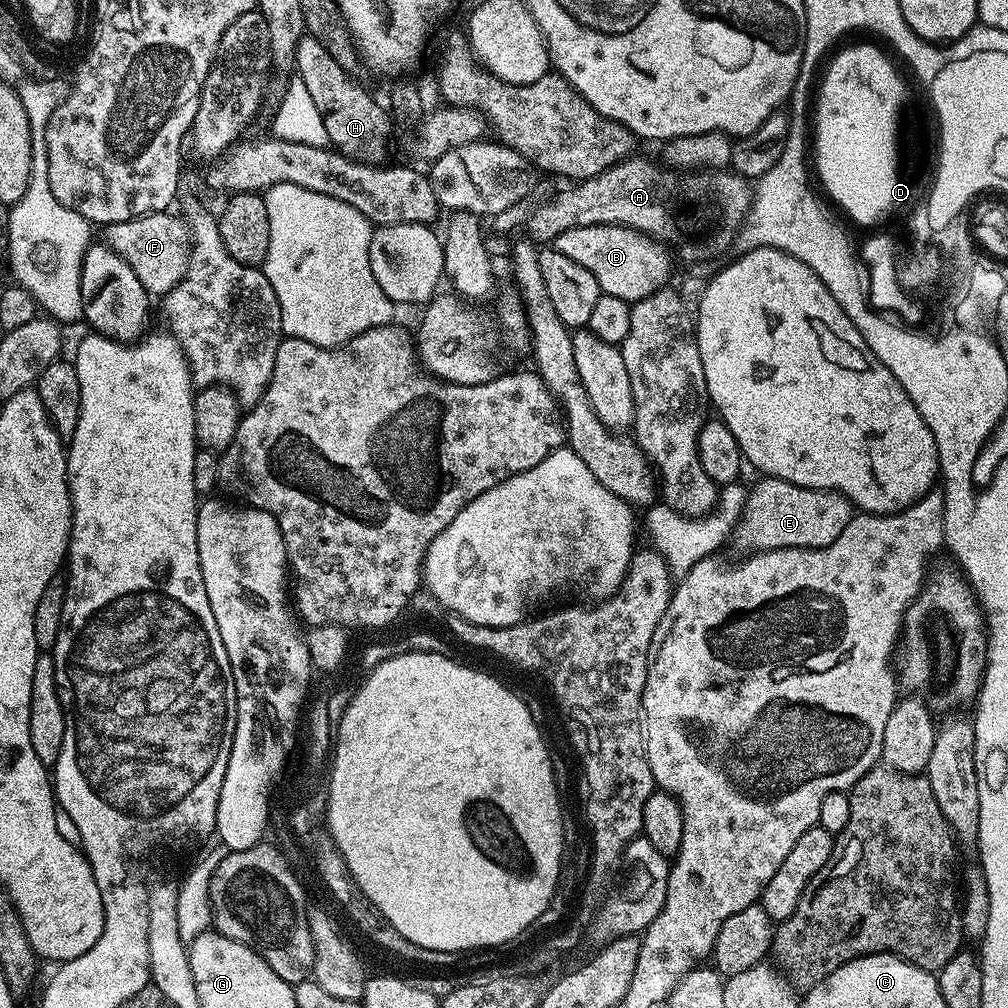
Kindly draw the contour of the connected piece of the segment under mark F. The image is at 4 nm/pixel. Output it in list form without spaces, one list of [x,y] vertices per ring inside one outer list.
[[[171,211],[155,212],[126,222],[110,224],[103,229],[103,239],[108,247],[118,254],[118,258],[125,260],[134,274],[138,274],[138,282],[142,282],[152,298],[163,298],[170,290],[174,290],[174,286],[182,282],[192,258],[190,229],[179,215],[172,215]]]

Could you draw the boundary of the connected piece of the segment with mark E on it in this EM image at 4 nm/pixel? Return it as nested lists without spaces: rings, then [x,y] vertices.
[[[760,478],[756,489],[745,501],[745,507],[738,526],[738,532],[744,535],[744,540],[756,550],[770,548],[825,548],[846,530],[846,526],[854,515],[854,505],[851,500],[840,492],[828,492],[824,488],[803,488],[794,486],[794,482]]]

